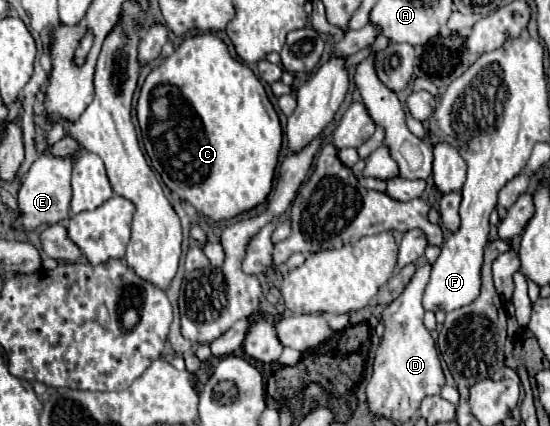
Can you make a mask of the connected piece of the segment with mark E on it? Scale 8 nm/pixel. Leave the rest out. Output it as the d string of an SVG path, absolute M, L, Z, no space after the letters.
M54 123L54 127L48 133L46 149L40 153L40 157L32 163L28 177L22 183L22 189L18 193L18 207L20 217L16 221L16 227L24 231L34 231L40 223L68 223L70 217L70 173L74 165L74 157L56 157L52 155L52 145L60 139L64 139L66 131L62 123Z

